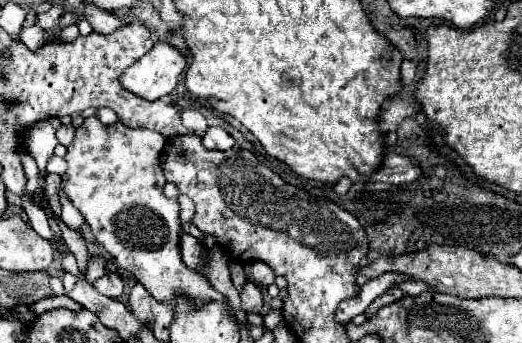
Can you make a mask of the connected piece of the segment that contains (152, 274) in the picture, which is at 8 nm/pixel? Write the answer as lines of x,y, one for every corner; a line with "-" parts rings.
96,116
84,118
82,126
76,128
74,142
68,146
68,152
64,156
68,162
68,170
62,174
64,194
78,208
78,212
86,218
96,242
104,246
106,252
112,256
112,260
122,270
132,274
156,300
170,300
170,304
176,306
176,298
184,298
188,300
192,310
208,302
228,304
228,298
222,296
218,290
214,290
206,276
182,264
180,202
164,196
162,186
166,178
162,174
162,168
158,166
158,156
164,144
166,144
166,138
162,134
146,130
146,128
128,128
122,122
114,122
106,126

